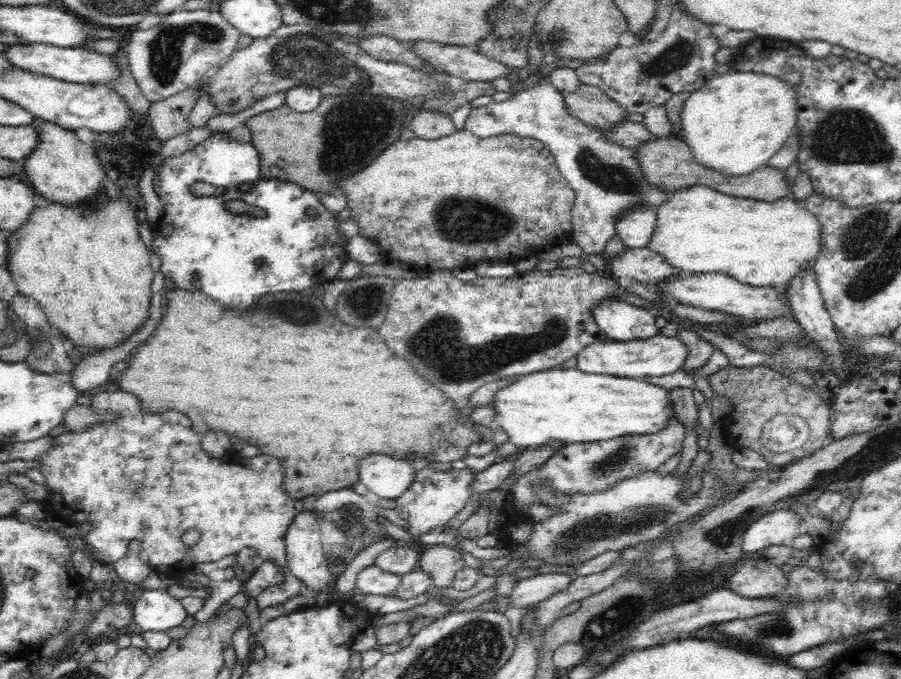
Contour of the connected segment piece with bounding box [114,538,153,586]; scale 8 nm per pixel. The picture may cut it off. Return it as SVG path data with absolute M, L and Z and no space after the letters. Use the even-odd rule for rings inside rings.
M134 538L128 542L128 551L125 552L125 556L115 563L114 572L128 586L138 585L153 571L140 559L140 551L142 551L142 544Z

